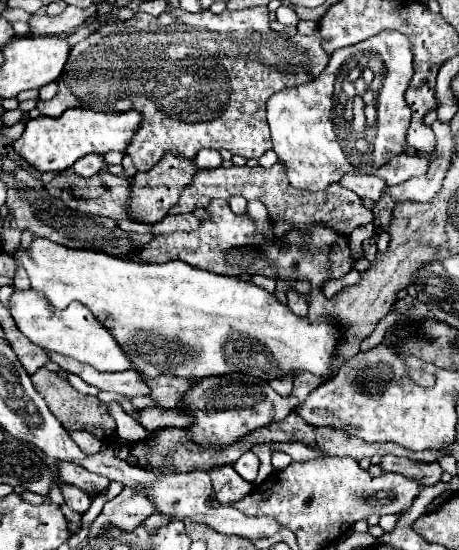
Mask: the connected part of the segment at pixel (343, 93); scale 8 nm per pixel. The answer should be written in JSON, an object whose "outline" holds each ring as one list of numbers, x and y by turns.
{"outline":[[382,30,374,38,368,38,368,40,362,40,358,44,354,44,354,46,346,46,346,48,336,50,332,54,328,66,326,66,326,70,316,80,312,80,312,82,308,82,304,86,284,88,284,90,276,92,268,100,268,126,270,126,270,132,272,132,274,152,280,156,280,162,288,168,288,180,290,180,290,184,296,186,296,188,302,188,302,190,310,190,310,192,324,190,328,184,338,182,340,176,346,174,346,172,352,172,352,174,374,174,374,170,378,166,382,166,384,162,388,162,392,156,400,154,404,150,404,146,406,146,406,130,408,130,408,124,410,124,410,108,404,102,404,92,408,88,410,78,412,78,412,50,410,50,410,40,402,32]]}

